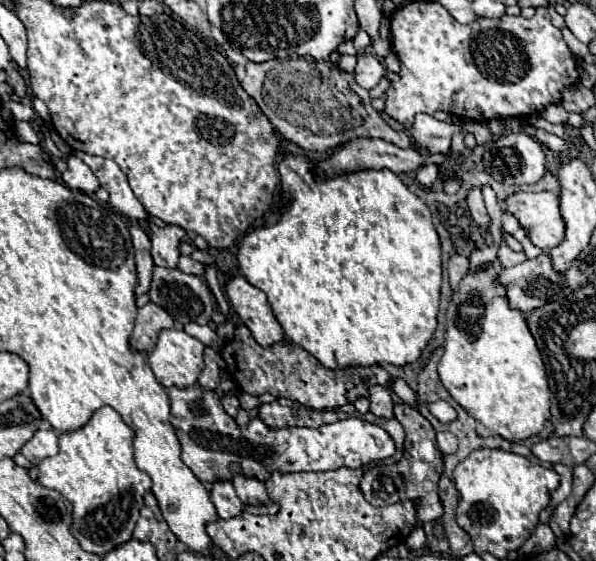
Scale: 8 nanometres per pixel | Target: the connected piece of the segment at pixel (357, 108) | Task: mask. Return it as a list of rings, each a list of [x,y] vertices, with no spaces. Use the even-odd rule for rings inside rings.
[[[286,58],[268,60],[262,64],[248,62],[246,78],[242,80],[244,90],[258,102],[266,118],[276,126],[282,138],[298,144],[310,152],[328,152],[352,138],[382,138],[400,148],[410,148],[412,140],[406,130],[394,130],[372,106],[368,90],[362,90],[354,78],[346,72],[334,72],[328,76],[328,64]]]

